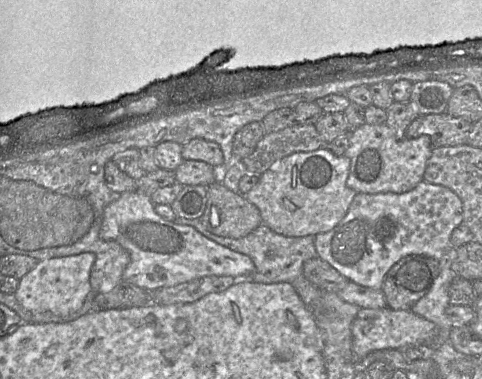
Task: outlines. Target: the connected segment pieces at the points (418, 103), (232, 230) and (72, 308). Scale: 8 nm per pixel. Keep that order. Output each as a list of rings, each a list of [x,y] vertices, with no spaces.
[[[437,80],[416,82],[412,85],[410,104],[419,116],[446,112],[454,88]]]
[[[220,180],[208,186],[208,201],[200,219],[211,233],[235,239],[245,237],[262,224],[259,209],[244,194],[233,192]]]
[[[92,252],[54,257],[38,261],[37,265],[19,279],[15,297],[21,306],[31,312],[50,312],[60,316],[70,316],[79,311],[91,295],[90,273],[96,256]]]

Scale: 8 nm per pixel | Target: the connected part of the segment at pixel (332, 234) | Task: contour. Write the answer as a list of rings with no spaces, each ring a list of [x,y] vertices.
[[[422,180],[414,189],[402,194],[357,193],[342,221],[329,232],[315,236],[315,249],[321,259],[348,280],[373,290],[381,290],[386,273],[408,255],[423,255],[440,261],[452,248],[452,231],[462,222],[463,203],[459,196],[447,187]]]

